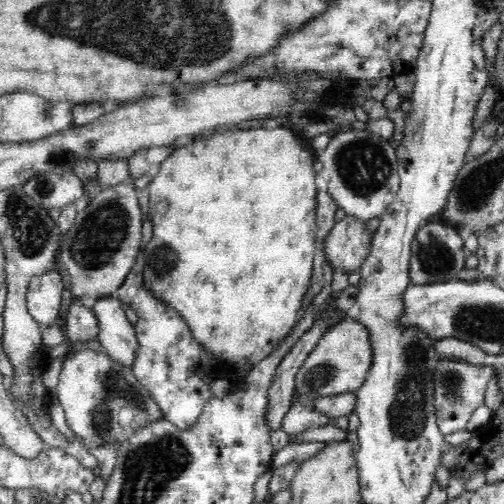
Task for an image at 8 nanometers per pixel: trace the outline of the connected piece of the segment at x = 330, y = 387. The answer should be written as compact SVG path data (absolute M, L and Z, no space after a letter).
M348 316L322 336L314 352L306 358L306 362L298 370L296 396L306 396L314 402L318 398L334 398L340 394L358 392L358 388L362 388L370 372L370 366L372 366L372 354L370 354L370 340L366 326Z

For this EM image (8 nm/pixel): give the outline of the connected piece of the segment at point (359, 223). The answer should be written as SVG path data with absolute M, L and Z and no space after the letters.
M354 216L340 220L326 238L326 258L334 270L344 268L350 274L356 272L362 268L372 250L374 232L366 230L366 222Z

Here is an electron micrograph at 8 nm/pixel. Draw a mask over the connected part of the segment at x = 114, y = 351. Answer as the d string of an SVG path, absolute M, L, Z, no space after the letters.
M112 296L102 298L94 304L94 312L100 324L98 342L102 344L102 350L120 366L134 368L140 344L136 336L136 326L132 326L124 314L122 300Z

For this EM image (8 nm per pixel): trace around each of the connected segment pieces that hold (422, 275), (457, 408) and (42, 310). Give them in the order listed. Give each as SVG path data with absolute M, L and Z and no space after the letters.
M426 224L418 230L412 246L412 264L410 278L412 286L428 286L428 284L446 284L456 280L456 276L466 268L468 252L464 252L466 234L450 224Z
M440 356L440 366L436 370L434 380L434 398L436 398L436 414L438 414L438 426L444 436L452 436L460 430L466 430L466 424L472 416L472 412L486 402L486 386L492 376L496 376L498 370L492 366L478 368L462 362L448 362L448 358Z
M48 268L42 274L36 274L30 280L28 292L26 292L26 304L28 312L34 316L42 328L54 326L58 312L60 312L60 302L62 302L62 276L58 274L58 268Z

